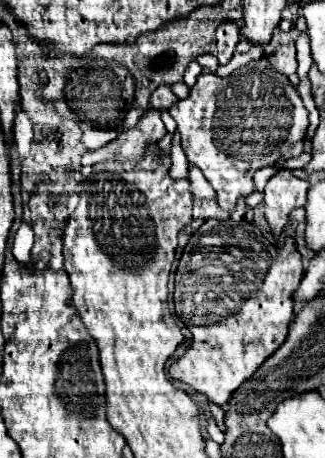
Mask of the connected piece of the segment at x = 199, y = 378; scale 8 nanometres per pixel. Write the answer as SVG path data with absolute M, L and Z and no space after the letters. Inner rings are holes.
M259 237L259 249L255 251L257 253L257 261L253 261L251 259L251 263L245 263L245 267L247 267L247 271L243 271L243 273L229 273L227 277L205 277L205 279L201 279L201 283L195 283L195 285L199 285L197 289L195 289L195 285L193 285L193 291L173 291L173 303L175 303L175 315L181 319L181 323L185 325L185 327L189 327L189 331L193 333L193 343L191 343L191 347L187 349L187 353L179 359L179 361L173 361L171 363L171 367L169 367L169 375L173 377L173 379L177 379L177 381L183 381L183 383L187 383L187 385L191 385L193 387L193 391L197 391L197 393L203 393L211 403L217 403L217 405L225 405L229 399L231 399L231 395L237 391L237 387L243 383L243 381L247 381L261 365L263 365L263 361L265 359L269 359L281 345L283 345L283 341L287 339L287 333L289 333L289 323L293 321L293 291L299 287L299 283L301 283L301 277L303 277L303 265L301 265L301 255L295 251L295 245L293 245L293 239L289 239L287 237L287 241L285 241L285 245L281 245L281 251L277 251L277 257L261 257L261 237Z

